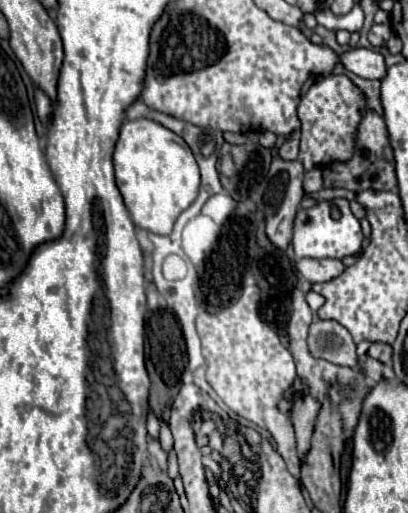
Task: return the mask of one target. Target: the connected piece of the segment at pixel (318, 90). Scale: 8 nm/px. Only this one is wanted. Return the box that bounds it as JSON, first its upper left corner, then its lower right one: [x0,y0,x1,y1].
[297,75,367,171]

